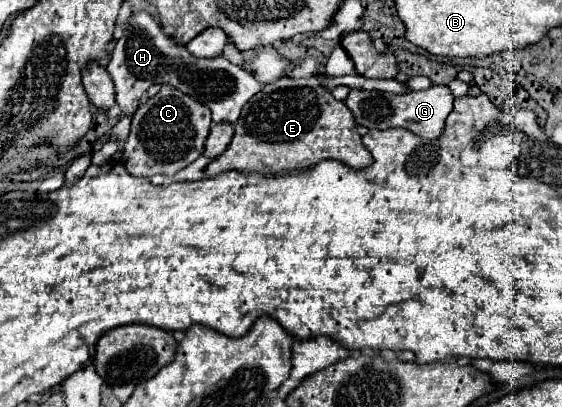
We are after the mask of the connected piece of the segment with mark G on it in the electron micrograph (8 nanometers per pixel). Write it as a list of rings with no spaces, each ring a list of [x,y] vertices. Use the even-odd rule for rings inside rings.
[[[435,85],[425,91],[411,91],[405,95],[353,89],[345,103],[351,109],[357,125],[365,129],[385,131],[393,127],[405,127],[405,129],[411,129],[415,135],[421,135],[423,139],[439,139],[443,135],[445,119],[453,111],[453,99],[455,97],[447,85]]]

